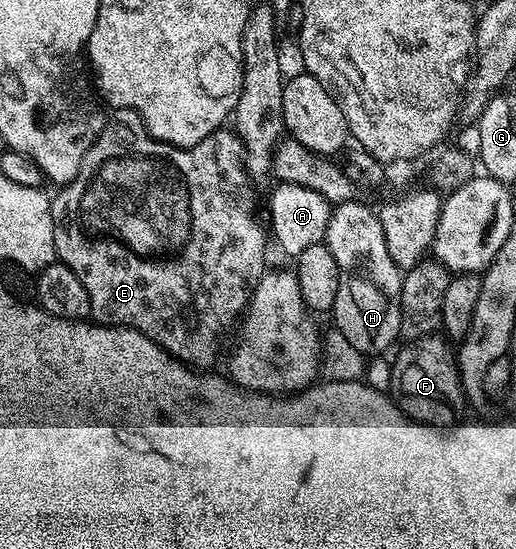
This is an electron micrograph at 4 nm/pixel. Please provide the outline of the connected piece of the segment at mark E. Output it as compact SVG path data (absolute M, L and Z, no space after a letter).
M118 107L112 112L105 120L105 128L99 133L99 137L91 145L91 149L87 149L87 153L83 157L83 161L79 165L79 173L75 173L75 177L71 182L64 184L60 188L61 191L56 196L55 194L51 199L51 217L53 218L53 232L55 233L55 249L57 250L57 259L67 265L67 269L71 269L71 273L75 273L75 277L79 277L79 281L83 281L83 289L87 289L87 297L91 297L91 316L96 322L107 327L130 327L135 329L139 333L143 333L151 341L155 341L155 345L162 347L165 352L172 355L174 359L180 359L182 363L186 365L192 365L197 369L205 369L209 362L217 355L217 338L225 331L225 326L236 317L240 316L242 312L249 306L249 297L253 293L253 286L259 282L262 275L267 270L267 264L265 264L265 235L267 239L267 231L257 224L257 219L253 216L253 187L251 177L245 170L243 164L243 152L241 150L241 141L237 138L236 134L232 130L222 129L219 131L212 131L207 137L203 137L203 141L199 141L199 145L194 147L173 147L169 143L164 143L151 135L145 123L141 119L141 115L137 111L132 111L129 107Z

